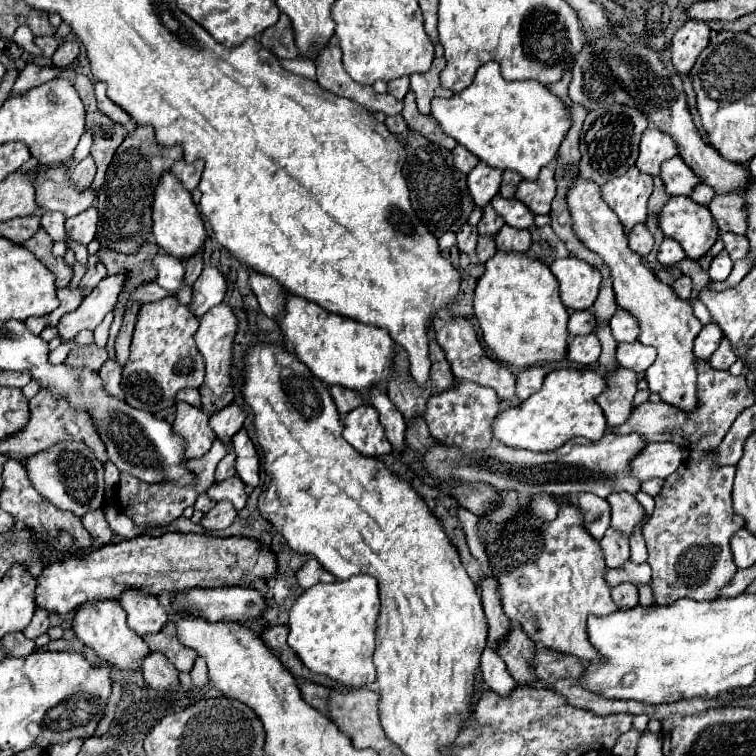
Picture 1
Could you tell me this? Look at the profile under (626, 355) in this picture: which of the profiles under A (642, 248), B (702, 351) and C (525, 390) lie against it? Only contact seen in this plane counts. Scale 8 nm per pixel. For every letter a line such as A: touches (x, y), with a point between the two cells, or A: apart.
A: apart
B: apart
C: apart

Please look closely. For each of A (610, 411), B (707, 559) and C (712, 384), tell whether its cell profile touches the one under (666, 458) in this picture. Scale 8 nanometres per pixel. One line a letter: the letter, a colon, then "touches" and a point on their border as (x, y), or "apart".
A: apart
B: touches (676, 469)
C: touches (670, 441)

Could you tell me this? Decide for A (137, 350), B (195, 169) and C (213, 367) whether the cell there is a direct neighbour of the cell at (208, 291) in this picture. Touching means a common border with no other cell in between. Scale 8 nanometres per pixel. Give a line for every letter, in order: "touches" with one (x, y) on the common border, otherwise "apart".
A: touches (193, 313)
B: apart
C: touches (209, 309)

